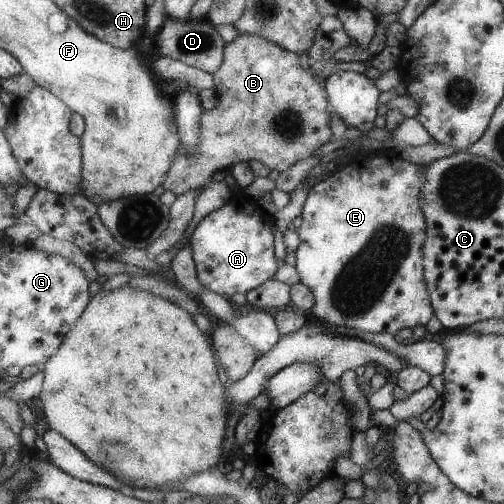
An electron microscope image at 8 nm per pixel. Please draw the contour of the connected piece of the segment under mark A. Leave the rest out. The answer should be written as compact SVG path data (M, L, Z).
M244 194L232 195L220 208L209 212L196 226L189 238L201 284L208 291L229 298L235 294L246 295L253 288L271 280L279 270L279 260L277 260L275 248L275 223L275 215L265 212L255 200Z

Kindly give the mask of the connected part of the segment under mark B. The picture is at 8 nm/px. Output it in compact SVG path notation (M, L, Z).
M240 34L226 44L223 66L213 74L219 93L215 108L201 116L201 144L195 152L179 142L177 156L162 187L175 195L187 194L211 181L218 170L231 170L239 162L259 160L278 173L313 156L331 140L330 96L323 82L301 66L301 58L262 36Z

